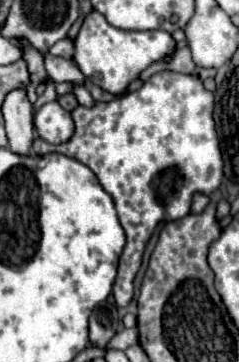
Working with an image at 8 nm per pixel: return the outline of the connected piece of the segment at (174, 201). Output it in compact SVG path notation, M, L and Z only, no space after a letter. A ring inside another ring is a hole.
M163 71L153 75L145 85L133 93L115 97L109 103L95 103L91 109L77 107L73 111L75 133L69 141L61 145L45 143L45 139L33 139L33 151L37 155L63 153L87 165L99 179L101 187L113 197L117 215L127 235L125 249L119 259L119 271L113 285L113 297L117 305L127 305L133 299L133 277L141 267L141 257L145 245L161 221L181 219L191 211L191 199L195 193L209 195L223 181L223 157L219 149L219 139L213 121L213 93L203 87L199 79L179 79L183 73Z

